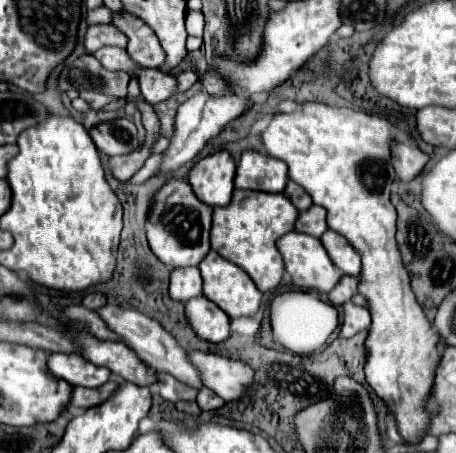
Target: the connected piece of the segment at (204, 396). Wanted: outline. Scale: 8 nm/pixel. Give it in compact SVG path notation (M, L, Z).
M202 389L202 391L198 393L196 403L200 405L202 411L214 411L214 409L220 409L220 407L224 405L224 399L218 397L216 393L212 393L210 389Z

